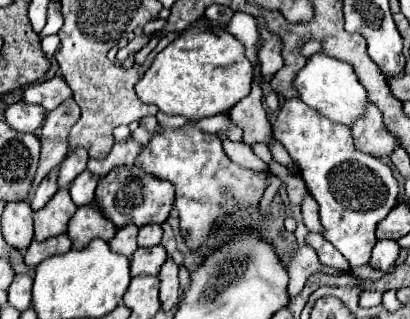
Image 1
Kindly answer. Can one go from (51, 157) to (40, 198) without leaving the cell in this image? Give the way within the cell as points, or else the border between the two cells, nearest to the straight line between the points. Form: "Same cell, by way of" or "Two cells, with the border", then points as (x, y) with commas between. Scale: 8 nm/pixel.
Two cells, with the border (35, 188), (37, 188), (40, 185), (40, 182), (42, 182), (42, 180), (54, 168), (59, 167)

